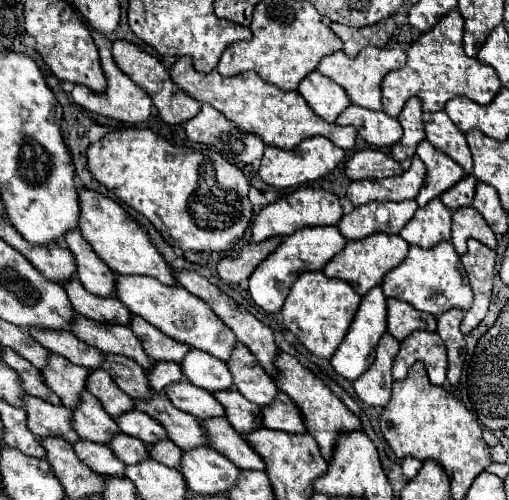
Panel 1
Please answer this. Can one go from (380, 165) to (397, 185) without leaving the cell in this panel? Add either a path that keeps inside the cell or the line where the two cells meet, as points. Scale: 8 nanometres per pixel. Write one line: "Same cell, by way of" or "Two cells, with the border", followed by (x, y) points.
Two cells, with the border (348, 182), (365, 179), (381, 180), (392, 176), (399, 176), (400, 174), (406, 172), (406, 170), (408, 170), (408, 168), (411, 166), (410, 157)

